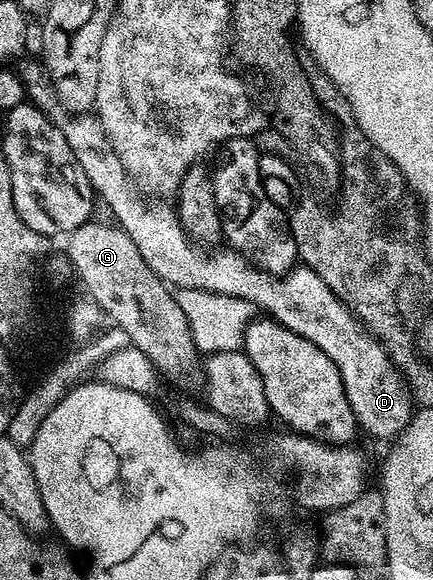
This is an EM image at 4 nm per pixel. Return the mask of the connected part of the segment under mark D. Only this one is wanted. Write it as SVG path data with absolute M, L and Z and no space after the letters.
M40 62L24 63L20 64L22 67L19 67L19 74L21 80L25 82L28 98L33 106L40 107L49 116L50 121L61 130L63 137L67 137L67 143L71 145L71 151L75 153L75 161L79 161L79 165L83 165L83 169L87 173L87 181L93 186L94 196L100 202L102 199L113 210L114 217L112 216L112 218L115 220L116 226L125 230L127 237L131 237L131 241L135 241L135 249L139 249L143 261L147 261L147 265L151 265L153 272L173 289L186 287L187 289L199 289L207 293L219 293L220 295L246 299L247 302L253 304L254 308L261 310L262 307L265 310L262 312L266 316L273 318L276 323L283 324L291 333L299 333L299 337L307 337L307 341L319 345L319 349L323 349L323 353L327 353L327 357L339 369L339 377L343 381L343 389L347 393L351 413L355 413L357 418L358 428L364 434L366 431L367 434L374 435L377 439L396 440L397 436L401 434L401 430L409 424L410 419L415 414L415 404L413 398L409 396L405 378L401 376L401 370L393 364L389 354L381 348L380 341L361 326L357 316L349 308L343 306L339 297L335 297L335 293L331 293L331 289L327 289L327 285L323 285L323 277L319 277L319 273L315 273L311 268L304 265L294 266L293 270L285 275L269 275L266 271L261 270L257 264L250 263L245 256L240 255L237 251L232 249L224 249L225 251L205 250L194 245L189 236L186 235L185 230L181 228L181 223L177 220L176 210L170 204L169 207L165 204L168 202L146 197L139 190L137 184L130 179L121 163L119 153L113 148L96 114L70 111L68 107L59 102L57 92L54 90L54 85L44 66Z

